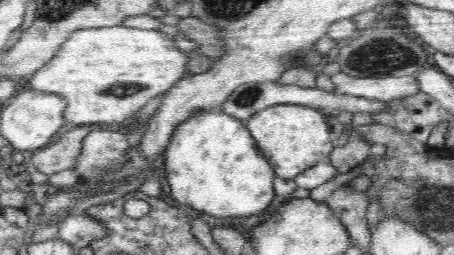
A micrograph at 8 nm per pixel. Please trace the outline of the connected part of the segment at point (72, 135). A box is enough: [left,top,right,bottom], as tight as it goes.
[30,125,121,175]

